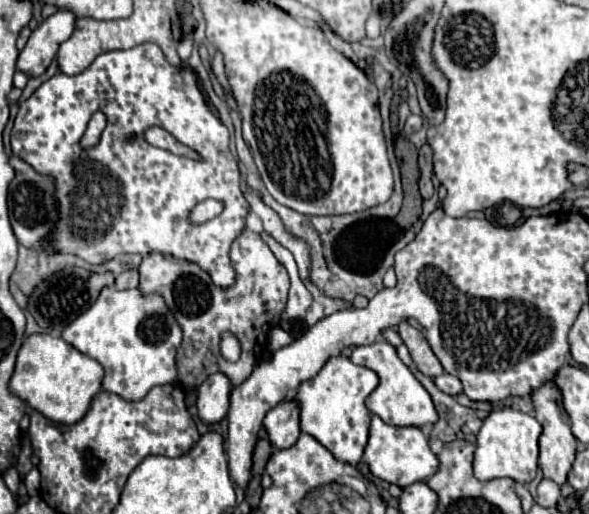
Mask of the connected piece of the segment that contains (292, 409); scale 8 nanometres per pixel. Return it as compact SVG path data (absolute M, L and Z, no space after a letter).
M284 398L264 418L264 428L272 446L290 448L300 436L300 408L294 398Z

